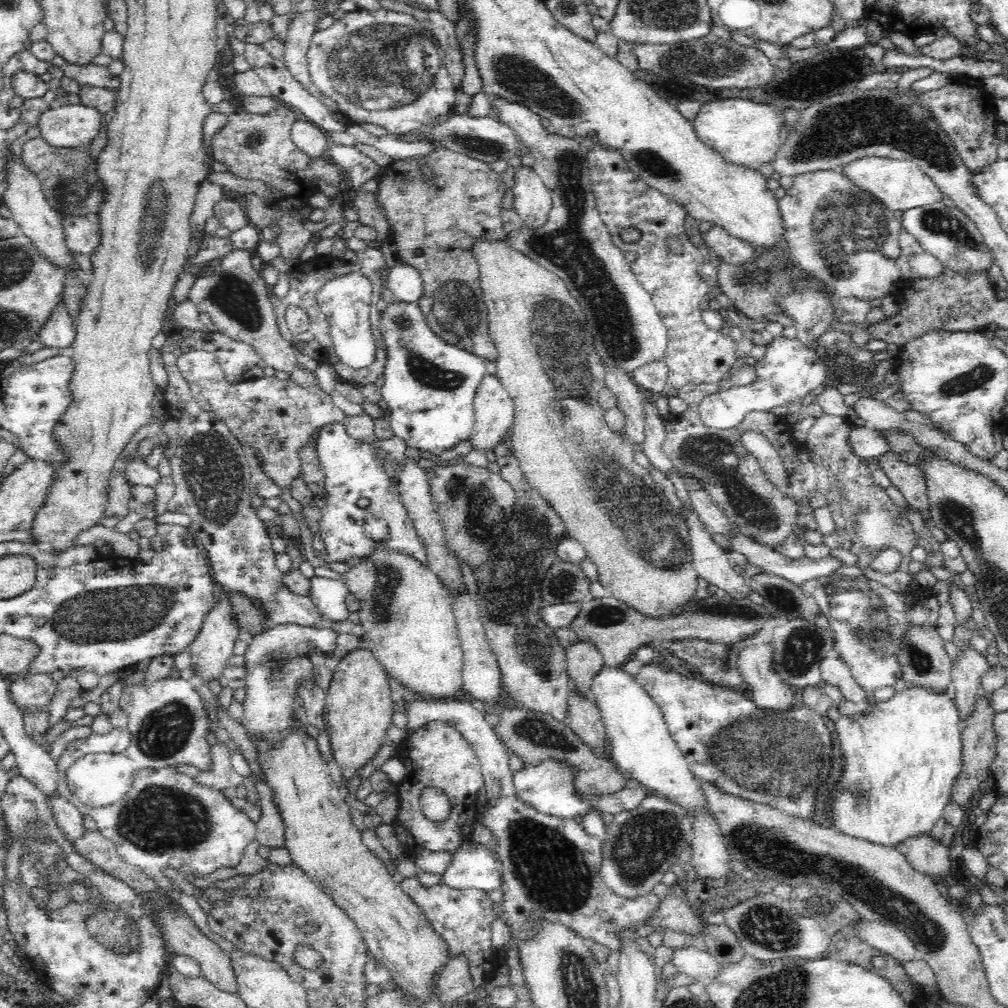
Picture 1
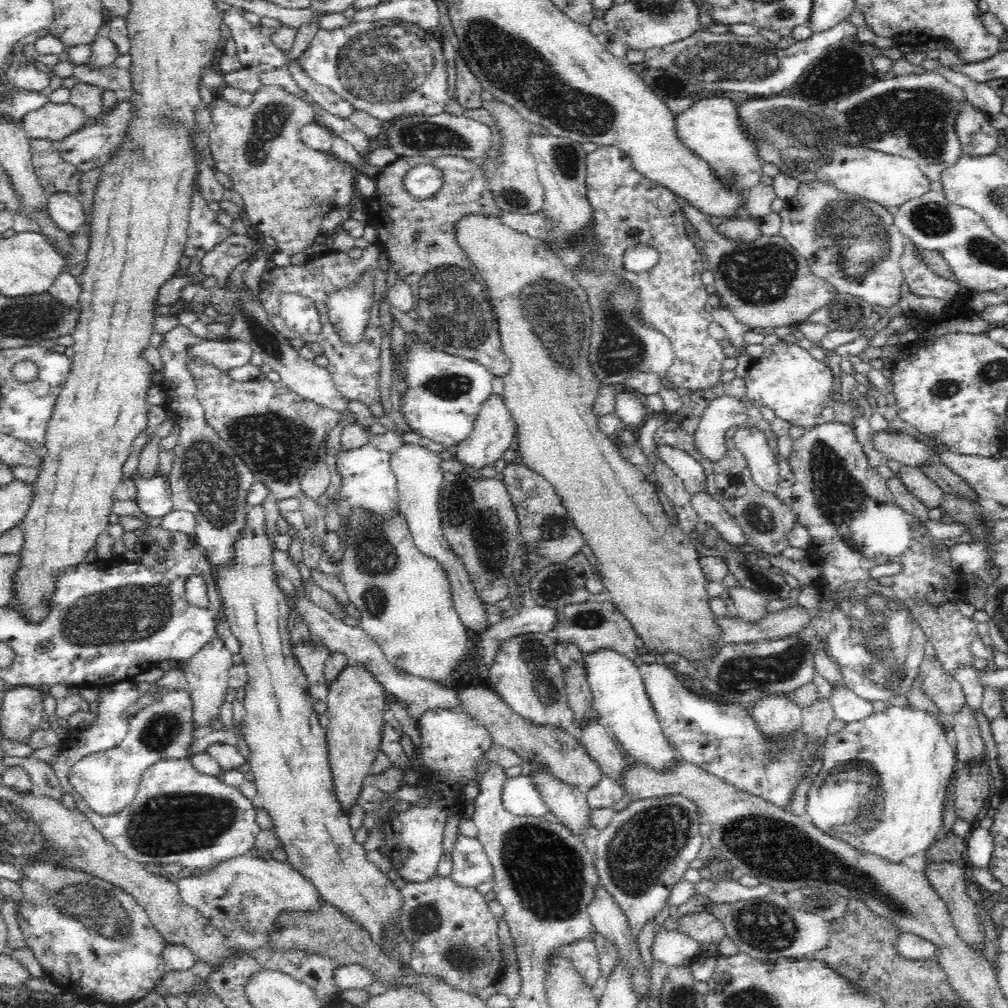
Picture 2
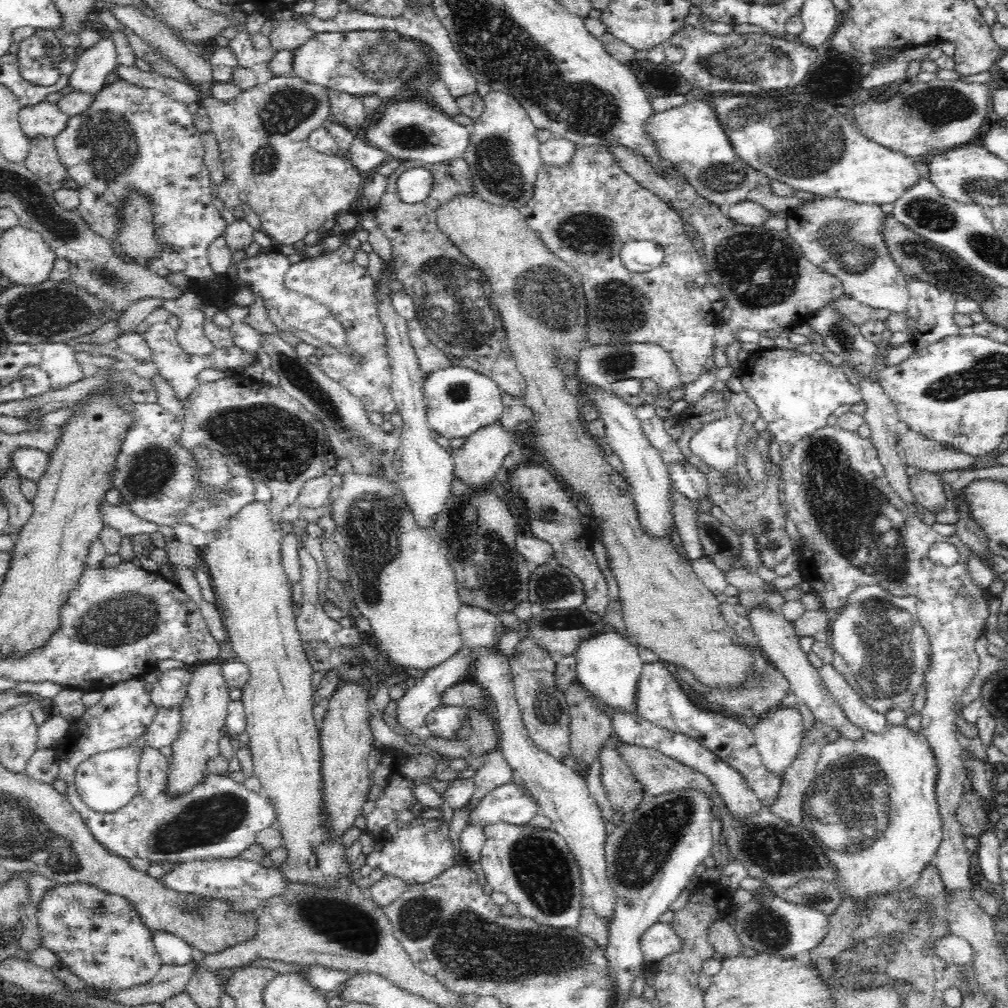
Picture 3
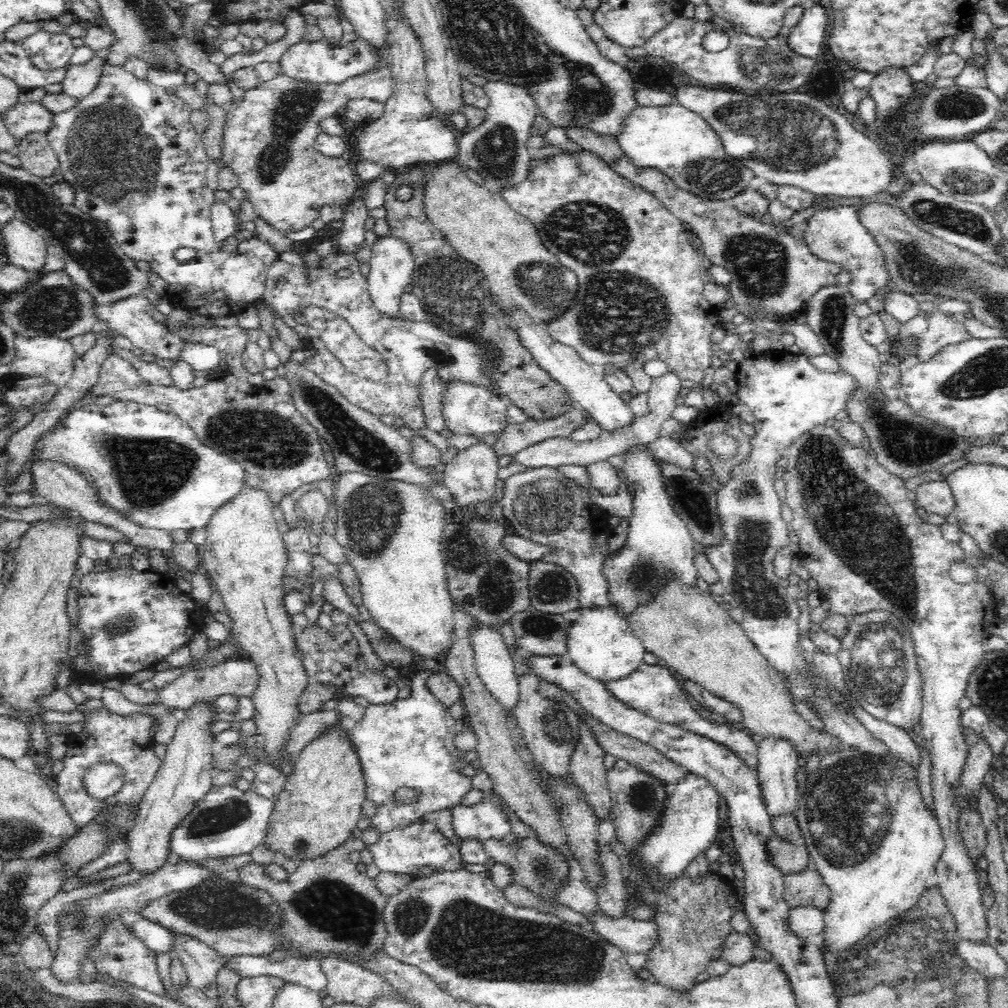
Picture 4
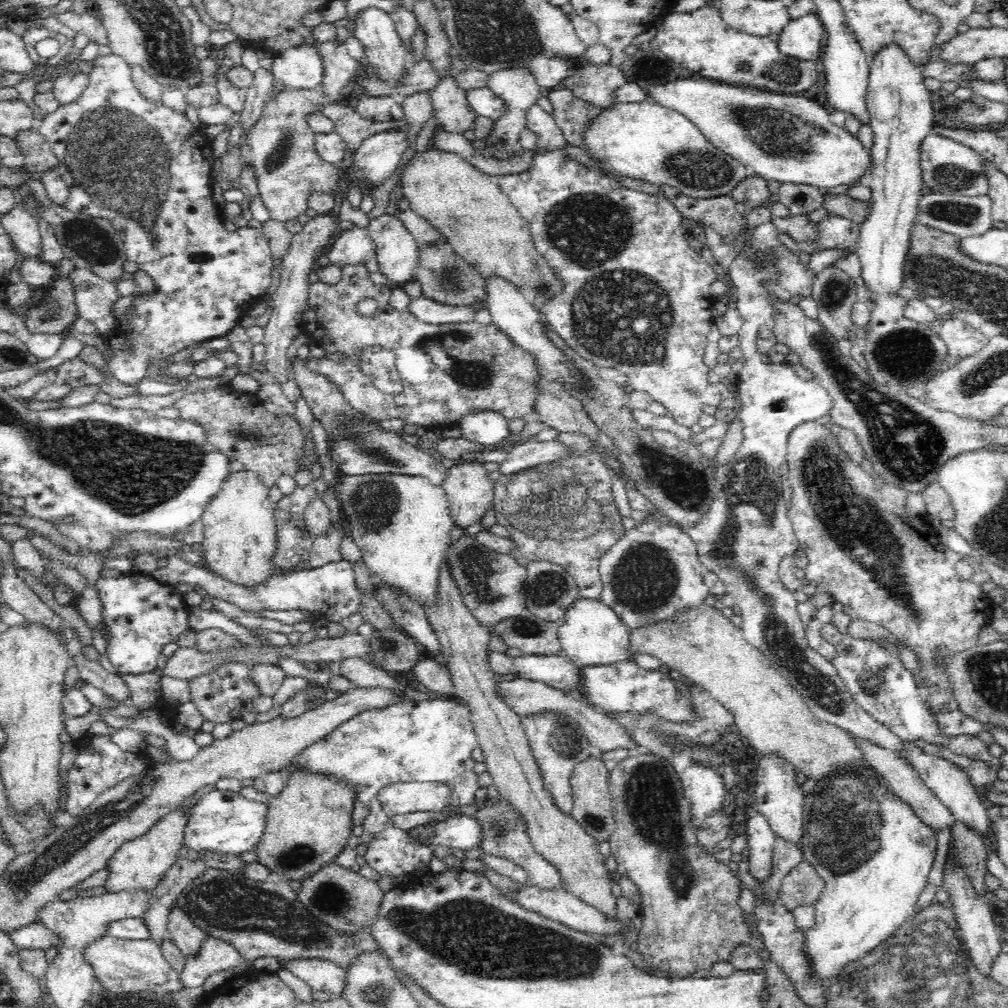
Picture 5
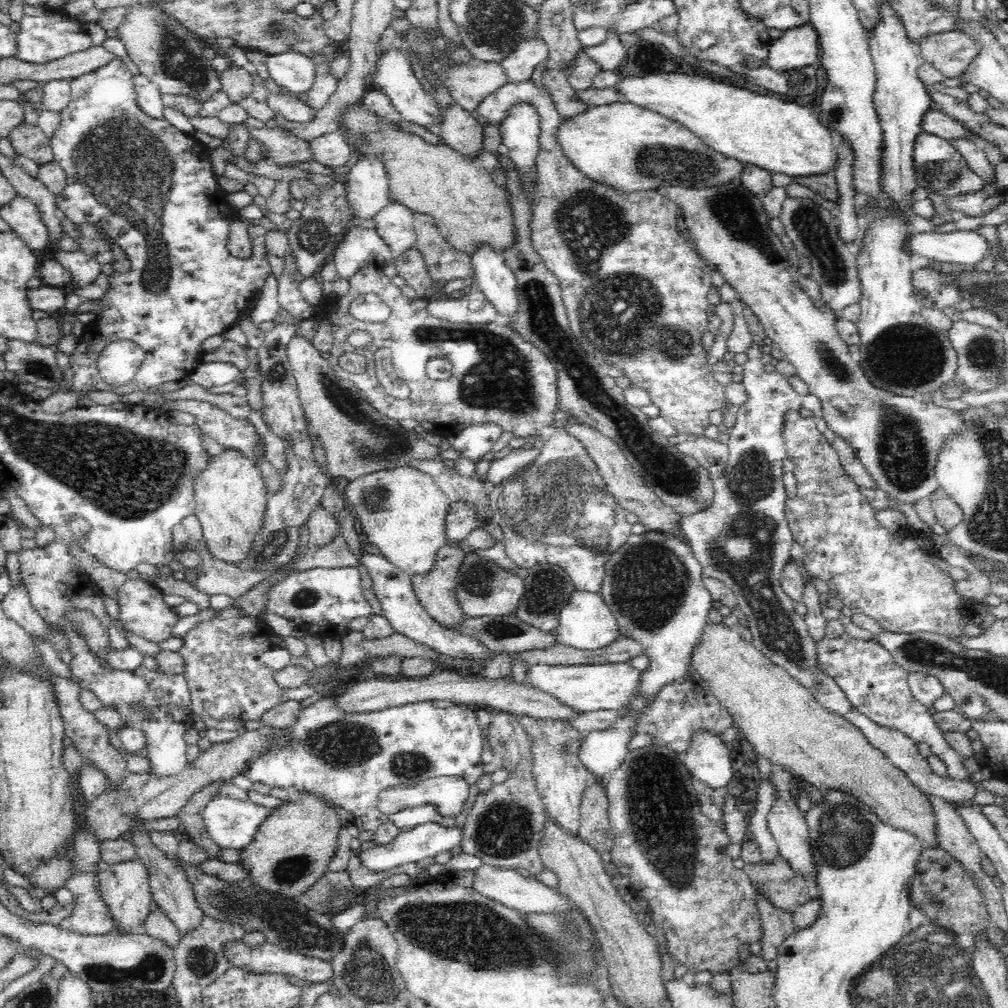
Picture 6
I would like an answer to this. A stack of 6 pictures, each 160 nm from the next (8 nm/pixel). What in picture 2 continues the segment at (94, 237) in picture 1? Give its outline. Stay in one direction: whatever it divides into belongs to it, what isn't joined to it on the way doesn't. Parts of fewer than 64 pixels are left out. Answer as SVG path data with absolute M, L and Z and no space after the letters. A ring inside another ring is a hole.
M54 193L49 196L47 204L49 216L56 226L68 236L73 237L89 224L92 215L84 212L80 198L74 198L66 193Z

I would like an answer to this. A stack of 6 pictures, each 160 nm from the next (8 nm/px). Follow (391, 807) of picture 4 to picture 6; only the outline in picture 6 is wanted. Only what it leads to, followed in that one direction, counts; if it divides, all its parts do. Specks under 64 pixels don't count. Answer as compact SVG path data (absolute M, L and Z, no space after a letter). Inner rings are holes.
M324 697L320 701L308 706L300 712L296 724L292 726L294 742L282 750L274 750L272 753L256 758L242 774L252 782L262 782L268 786L278 788L295 788L316 791L332 801L339 808L352 812L353 824L362 830L378 830L388 819L401 830L410 830L417 824L428 821L442 823L442 826L464 825L468 811L476 802L478 795L482 794L476 787L476 782L484 774L485 765L482 756L483 740L482 728L478 726L478 710L475 705L457 705L448 708L436 707L432 701L414 702L406 706L386 708L386 710L344 714L335 707L335 699ZM439 776L461 776L469 784L469 797L463 809L454 816L443 817L433 809L417 809L387 817L377 808L377 794L383 788L392 788L399 784L410 784L436 778Z

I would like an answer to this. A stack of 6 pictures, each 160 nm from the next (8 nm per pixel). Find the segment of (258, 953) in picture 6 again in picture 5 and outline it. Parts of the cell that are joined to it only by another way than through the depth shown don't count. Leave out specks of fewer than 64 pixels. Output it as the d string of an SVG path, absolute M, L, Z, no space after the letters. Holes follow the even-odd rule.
M310 958L310 960L285 960L281 968L286 968L298 976L314 992L328 992L331 999L345 996L348 968L338 963Z

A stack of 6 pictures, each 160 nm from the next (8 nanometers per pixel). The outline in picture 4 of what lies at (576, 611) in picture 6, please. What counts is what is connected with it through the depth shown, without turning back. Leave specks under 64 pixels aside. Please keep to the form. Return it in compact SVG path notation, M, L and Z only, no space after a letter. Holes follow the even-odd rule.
M614 607L579 608L580 618L573 622L568 634L568 655L574 666L605 685L620 682L638 670L647 653L642 641L632 634L625 617L618 616Z

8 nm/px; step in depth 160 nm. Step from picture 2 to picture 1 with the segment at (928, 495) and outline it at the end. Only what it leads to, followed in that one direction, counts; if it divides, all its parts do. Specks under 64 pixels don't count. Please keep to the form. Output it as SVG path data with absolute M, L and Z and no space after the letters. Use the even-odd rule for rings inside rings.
M891 450L880 454L873 462L888 476L892 486L900 490L908 501L908 506L920 512L929 508L925 478L918 465L903 462L900 456Z

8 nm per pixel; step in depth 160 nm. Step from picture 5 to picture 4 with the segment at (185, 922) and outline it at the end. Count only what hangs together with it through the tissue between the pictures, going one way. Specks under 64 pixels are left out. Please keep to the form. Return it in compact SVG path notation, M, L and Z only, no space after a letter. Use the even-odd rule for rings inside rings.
M186 936L176 938L173 952L184 965L188 985L202 993L216 983L219 970L228 960L203 942Z

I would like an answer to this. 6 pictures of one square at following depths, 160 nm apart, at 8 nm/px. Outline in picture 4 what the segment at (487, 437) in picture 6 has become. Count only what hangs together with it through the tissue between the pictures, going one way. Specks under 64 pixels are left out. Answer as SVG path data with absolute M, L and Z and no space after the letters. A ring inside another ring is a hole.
M450 379L443 384L440 411L444 417L444 429L448 432L482 438L493 433L502 433L508 424L506 411L511 405L512 402L506 396L495 394L489 387Z

